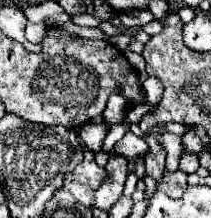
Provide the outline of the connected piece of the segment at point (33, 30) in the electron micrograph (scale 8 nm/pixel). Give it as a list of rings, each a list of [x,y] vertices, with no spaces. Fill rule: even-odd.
[[[40,22],[40,24],[28,24],[26,26],[26,40],[28,42],[38,44],[44,34],[46,34],[46,24],[44,22]]]

